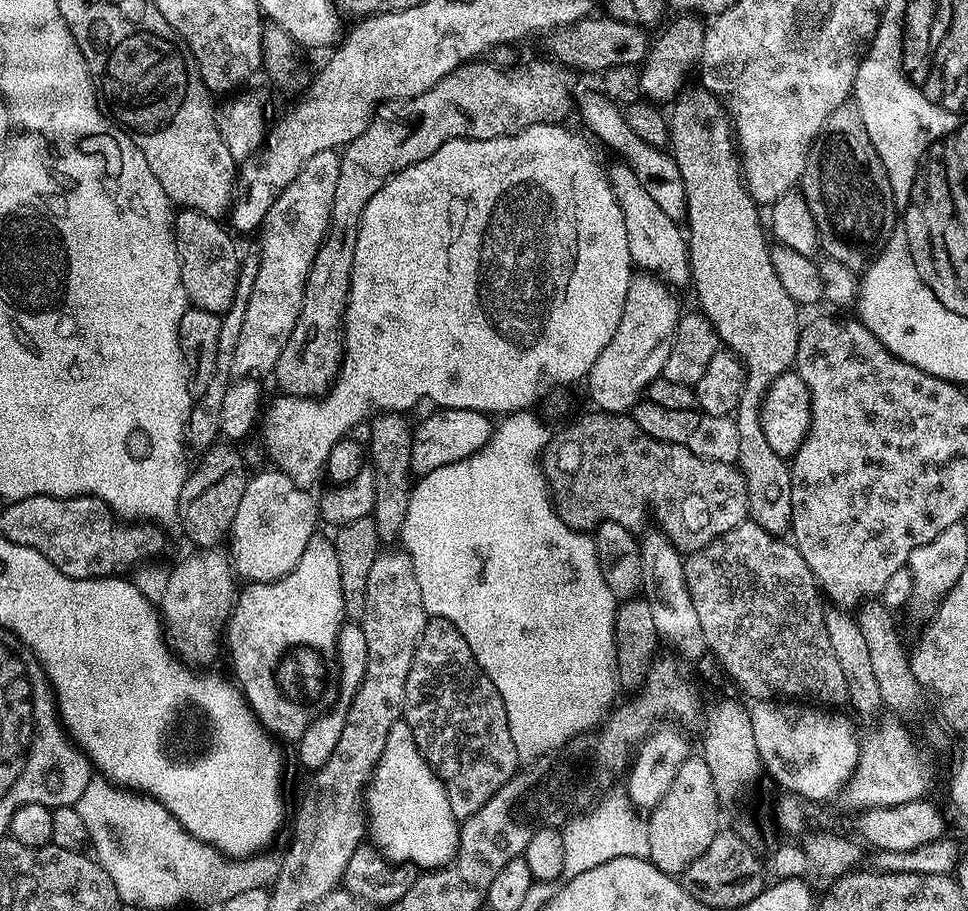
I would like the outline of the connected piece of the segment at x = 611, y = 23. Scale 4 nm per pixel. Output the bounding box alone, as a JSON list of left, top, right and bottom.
[548,16,652,72]

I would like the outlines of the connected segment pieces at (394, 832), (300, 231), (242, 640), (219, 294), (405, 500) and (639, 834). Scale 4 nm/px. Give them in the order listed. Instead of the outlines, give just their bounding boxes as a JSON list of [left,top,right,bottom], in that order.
[[366,728,460,870],[232,150,341,378],[226,534,345,742],[174,208,242,314],[368,413,413,546],[563,796,650,879]]

